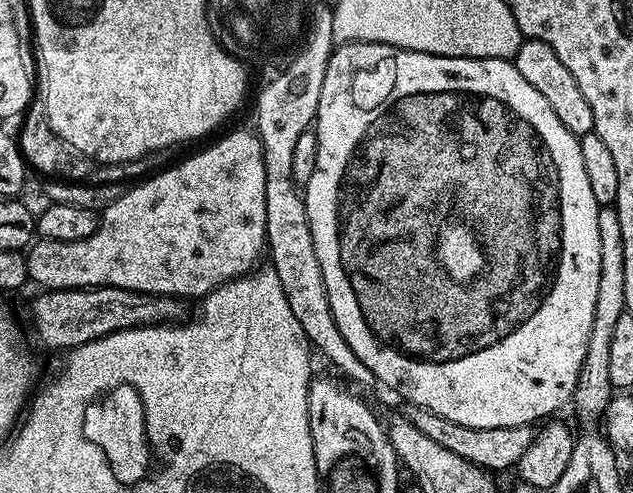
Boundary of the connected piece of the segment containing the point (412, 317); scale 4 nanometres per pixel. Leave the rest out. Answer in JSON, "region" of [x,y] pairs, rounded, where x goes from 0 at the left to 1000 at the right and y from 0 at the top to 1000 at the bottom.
{"region":[[[550,83],[550,85],[545,85],[545,87],[540,87],[540,89],[536,89],[536,91],[534,91],[534,93],[532,93],[532,97],[529,97],[529,101],[528,101],[528,105],[526,105],[526,108],[523,108],[523,110],[521,110],[521,118],[520,118],[520,120],[518,120],[518,136],[517,136],[517,138],[515,138],[515,142],[513,142],[513,144],[512,144],[512,168],[510,168],[510,170],[509,170],[509,174],[507,174],[507,176],[506,176],[506,209],[504,209],[504,211],[502,211],[502,233],[501,233],[501,239],[499,239],[499,268],[501,268],[501,272],[502,272],[502,312],[501,312],[501,314],[499,314],[499,347],[493,347],[493,363],[487,363],[487,371],[485,371],[485,373],[483,373],[483,375],[482,375],[482,379],[480,379],[480,398],[482,398],[482,408],[483,408],[483,424],[485,424],[485,444],[487,444],[487,452],[488,452],[488,454],[490,454],[490,460],[491,460],[491,477],[493,477],[493,489],[494,489],[494,493],[496,493],[496,495],[498,495],[498,505],[499,505],[499,521],[501,521],[501,523],[502,523],[502,525],[504,525],[504,533],[506,533],[506,542],[507,542],[507,544],[509,544],[509,550],[510,550],[510,566],[512,566],[512,578],[513,578],[513,580],[515,580],[515,582],[517,582],[517,598],[518,598],[518,615],[520,615],[520,617],[521,617],[521,619],[523,619],[523,635],[524,635],[524,639],[526,639],[526,641],[528,641],[528,647],[529,647],[529,651],[531,651],[531,659],[532,659],[532,663],[536,663],[536,667],[537,667],[537,680],[543,680],[543,688],[550,688],[550,704],[556,704],[556,712],[562,712],[562,720],[569,720],[569,736],[575,736],[575,744],[581,744],[581,753],[588,753],[588,761],[589,761],[589,763],[591,763],[591,769],[592,769],[592,775],[597,775],[597,777],[602,777],[602,773],[605,773],[605,777],[607,777],[607,779],[610,779],[610,781],[611,781],[611,785],[613,785],[613,787],[616,787],[616,789],[624,789],[624,793],[626,793],[626,795],[629,795],[629,797],[630,797],[630,801],[632,801],[632,803],[635,803],[635,805],[637,805],[637,809],[638,809],[638,811],[637,811],[637,815],[641,815],[641,817],[646,817],[646,819],[649,819],[649,822],[662,822],[662,826],[665,826],[665,830],[675,830],[675,832],[676,832],[676,834],[682,834],[682,836],[684,836],[684,838],[687,838],[687,840],[689,840],[689,842],[701,842],[701,850],[714,850],[714,858],[733,858],[733,866],[815,866],[815,864],[817,864],[817,862],[844,862],[844,860],[845,860],[845,858],[850,858],[850,852],[853,852],[853,850],[855,850],[855,846],[863,846],[863,848],[861,848],[861,850],[869,850],[869,848],[874,848],[874,846],[875,846],[875,844],[877,844],[877,840],[880,840],[880,838],[875,838],[875,836],[878,836],[878,834],[880,834],[880,830],[888,830],[888,828],[891,828],[891,826],[893,826],[893,822],[894,822],[894,828],[896,828],[896,824],[899,824],[899,822],[900,822],[900,819],[902,819],[902,815],[905,815],[905,809],[907,809],[907,795],[908,795],[908,793],[910,793],[910,785],[912,785],[912,783],[913,783],[913,763],[915,763],[915,761],[916,761],[916,753],[918,753],[918,751],[919,751],[919,738],[921,738],[921,736],[923,736],[923,716],[924,716],[924,714],[926,714],[926,712],[929,712],[929,680],[935,680],[935,643],[937,643],[937,639],[938,639],[938,633],[940,633],[940,631],[942,631],[942,590],[943,590],[943,588],[945,588],[945,586],[946,586],[946,584],[948,584],[948,460],[946,460],[946,458],[945,458],[945,428],[946,428],[946,422],[948,422],[948,418],[946,418],[946,416],[945,416],[945,414],[943,414],[943,412],[942,412],[942,402],[940,402],[940,400],[937,400],[937,396],[935,396],[935,377],[932,377],[932,373],[929,373],[929,355],[927,355],[927,353],[926,353],[926,351],[924,351],[924,347],[923,347],[923,320],[921,320],[921,318],[918,318],[918,314],[916,314],[916,284],[915,284],[915,280],[912,280],[912,278],[908,278],[908,274],[907,274],[907,270],[905,270],[905,268],[904,268],[904,266],[897,266],[897,258],[891,258],[891,249],[885,249],[885,241],[878,241],[878,225],[872,225],[872,215],[870,215],[870,213],[867,213],[867,209],[866,209],[866,201],[859,201],[859,193],[853,193],[853,185],[847,185],[847,176],[840,176],[840,168],[834,168],[834,160],[828,160],[828,152],[821,152],[821,144],[818,144],[818,142],[817,142],[817,140],[815,140],[815,136],[814,136],[814,134],[812,134],[812,126],[810,126],[810,122],[806,122],[806,120],[801,120],[801,118],[796,118],[796,116],[690,116],[690,114],[689,114],[689,110],[686,110],[686,108],[665,108],[665,105],[664,105],[664,103],[651,103],[651,101],[649,101],[649,99],[629,99],[629,97],[627,97],[627,95],[626,95],[626,93],[622,93],[622,91],[602,91],[602,89],[600,89],[600,87],[588,87],[588,85],[586,85],[586,83]]]}

